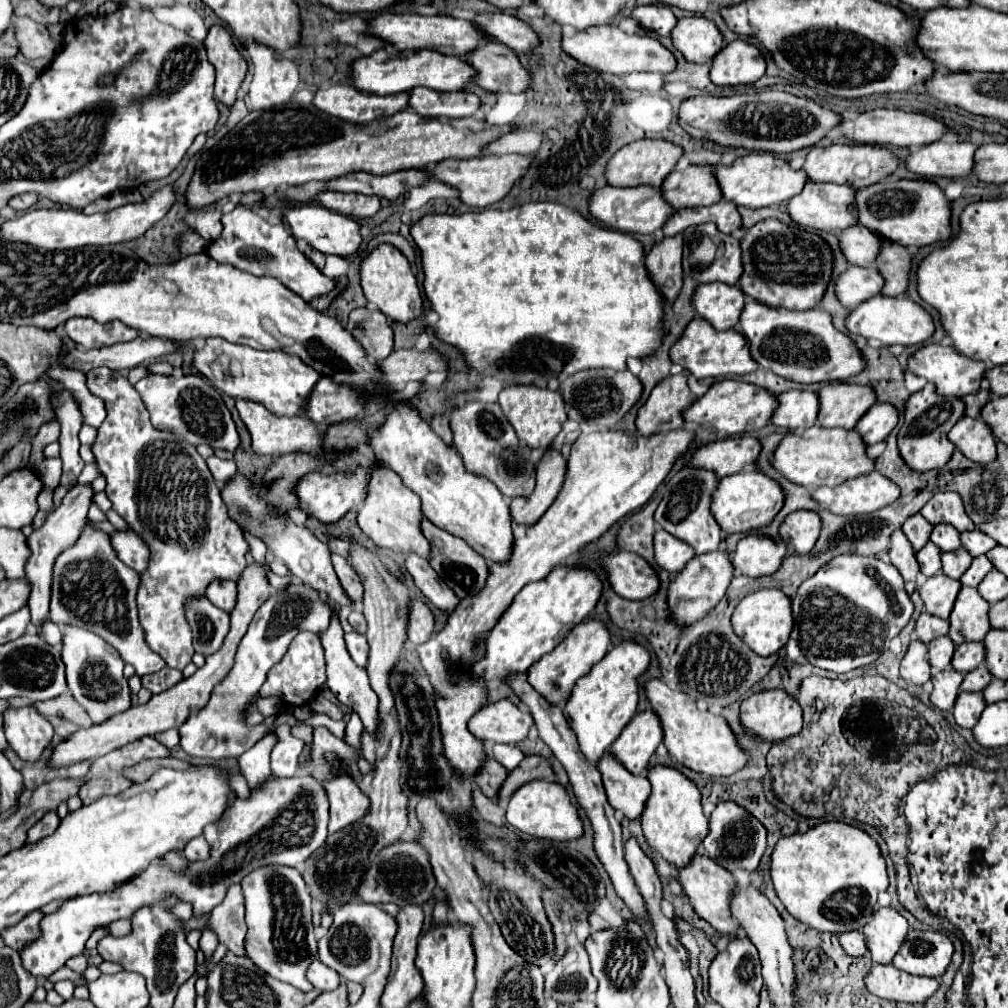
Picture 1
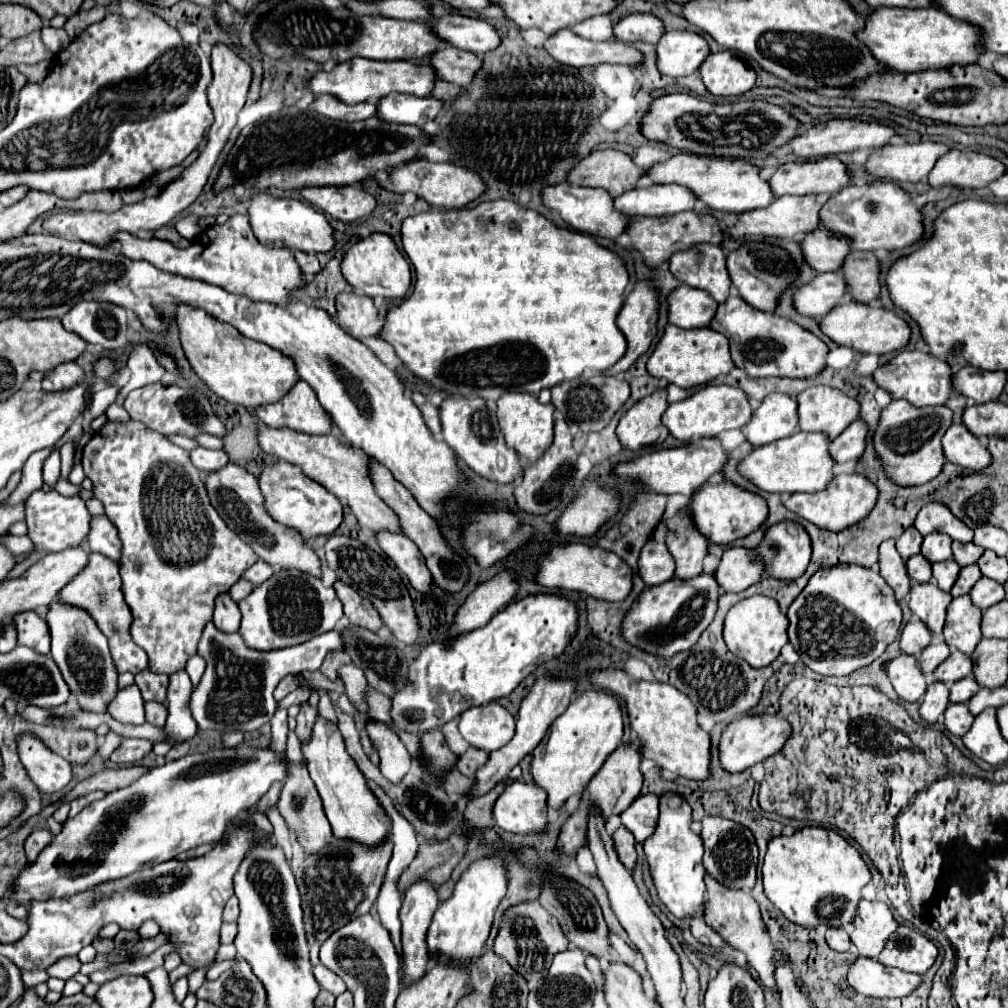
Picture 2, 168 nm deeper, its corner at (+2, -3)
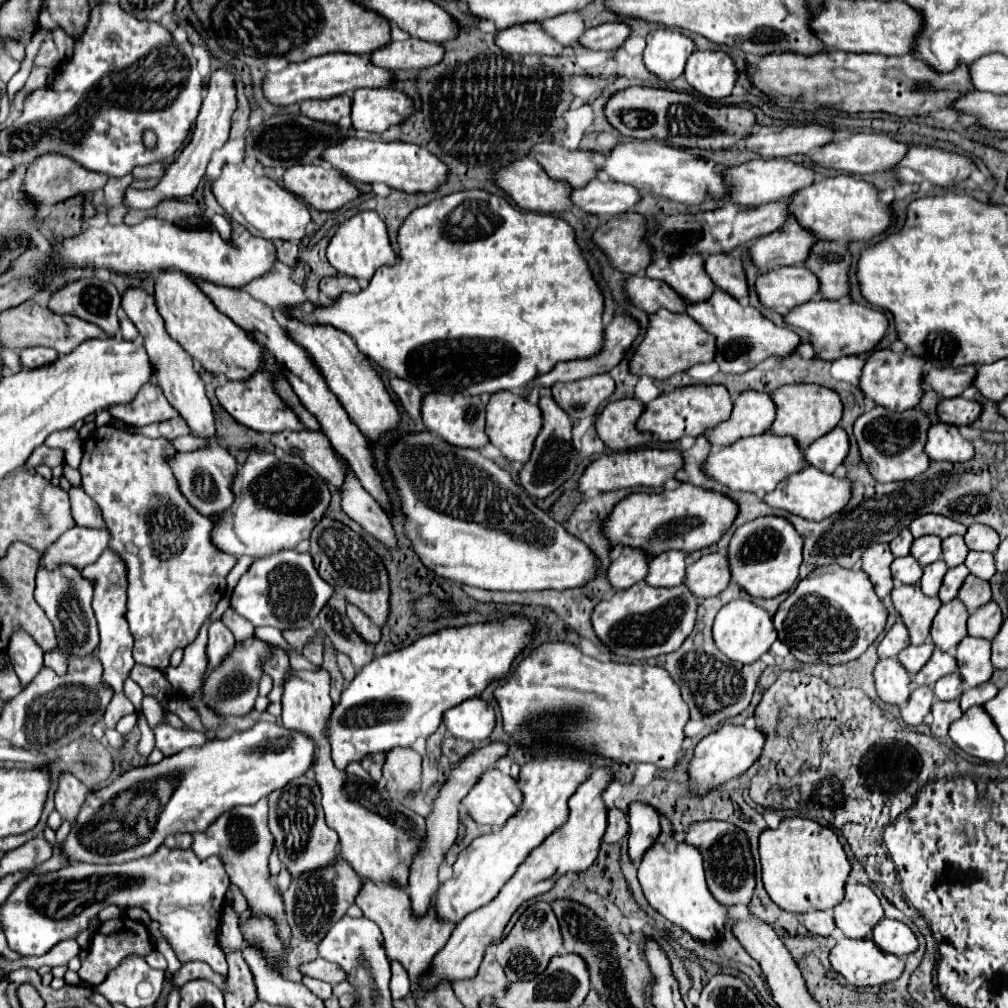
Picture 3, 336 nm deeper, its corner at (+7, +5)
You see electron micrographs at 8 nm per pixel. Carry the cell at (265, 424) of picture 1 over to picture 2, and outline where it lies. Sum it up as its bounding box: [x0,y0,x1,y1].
[259,422,399,532]

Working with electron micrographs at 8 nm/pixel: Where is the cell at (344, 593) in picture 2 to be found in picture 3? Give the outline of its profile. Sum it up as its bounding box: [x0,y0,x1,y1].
[346,604,380,644]

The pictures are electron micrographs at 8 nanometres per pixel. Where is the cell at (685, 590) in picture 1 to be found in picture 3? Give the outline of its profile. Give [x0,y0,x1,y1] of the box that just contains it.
[592,580,698,660]

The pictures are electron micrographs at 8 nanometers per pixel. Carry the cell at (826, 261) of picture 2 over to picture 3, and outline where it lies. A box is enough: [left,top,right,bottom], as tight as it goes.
[748,220,818,270]

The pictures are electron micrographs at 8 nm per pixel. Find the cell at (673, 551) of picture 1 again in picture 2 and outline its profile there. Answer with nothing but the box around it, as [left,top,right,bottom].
[637,538,675,586]

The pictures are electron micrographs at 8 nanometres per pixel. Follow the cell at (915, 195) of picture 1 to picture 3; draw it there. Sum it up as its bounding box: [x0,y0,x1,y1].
[790,174,894,242]

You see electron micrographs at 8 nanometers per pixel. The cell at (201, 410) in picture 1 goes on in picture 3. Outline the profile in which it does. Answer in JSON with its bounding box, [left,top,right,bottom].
[108,382,180,426]

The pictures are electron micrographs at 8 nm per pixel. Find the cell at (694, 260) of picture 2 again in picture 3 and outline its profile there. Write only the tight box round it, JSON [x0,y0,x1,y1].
[646,254,716,304]

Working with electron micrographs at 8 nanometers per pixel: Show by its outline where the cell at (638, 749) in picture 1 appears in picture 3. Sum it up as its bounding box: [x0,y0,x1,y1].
[420,766,614,992]

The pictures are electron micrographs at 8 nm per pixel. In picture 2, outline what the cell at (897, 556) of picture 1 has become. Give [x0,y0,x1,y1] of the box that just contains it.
[879,540,911,600]

